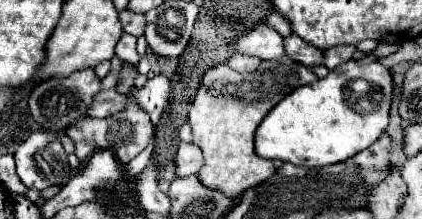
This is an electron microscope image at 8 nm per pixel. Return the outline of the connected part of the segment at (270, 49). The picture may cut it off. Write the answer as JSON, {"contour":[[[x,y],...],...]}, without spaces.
{"contour":[[[255,24],[253,30],[243,34],[235,44],[233,52],[257,56],[261,60],[275,60],[281,58],[283,52],[283,36],[279,36],[273,28],[265,24]]]}

